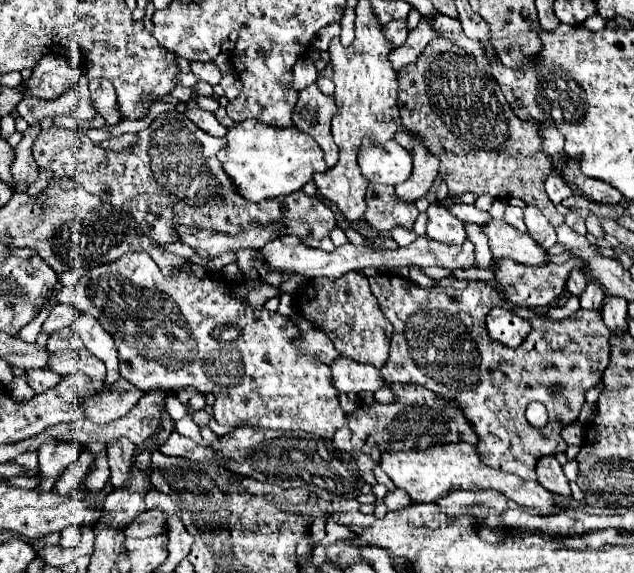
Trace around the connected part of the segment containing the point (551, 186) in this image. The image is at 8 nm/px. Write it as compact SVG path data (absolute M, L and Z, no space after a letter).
M553 172L553 174L547 178L547 182L545 182L545 190L547 190L549 200L551 200L553 204L559 204L561 200L573 196L573 190L563 182L563 178L561 178L557 172Z

